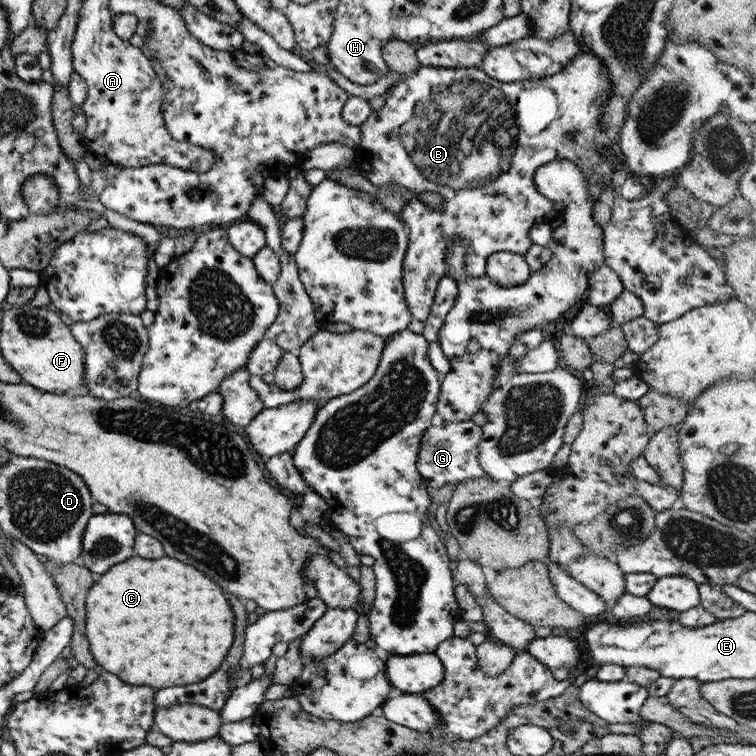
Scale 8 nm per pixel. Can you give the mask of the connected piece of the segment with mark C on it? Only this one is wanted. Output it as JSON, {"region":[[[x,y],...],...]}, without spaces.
{"region":[[[134,556],[118,566],[111,566],[98,578],[86,597],[86,636],[92,656],[106,672],[116,674],[129,685],[166,688],[203,681],[214,670],[221,669],[220,664],[234,642],[234,614],[222,588],[206,574],[176,558],[146,560]]]}

